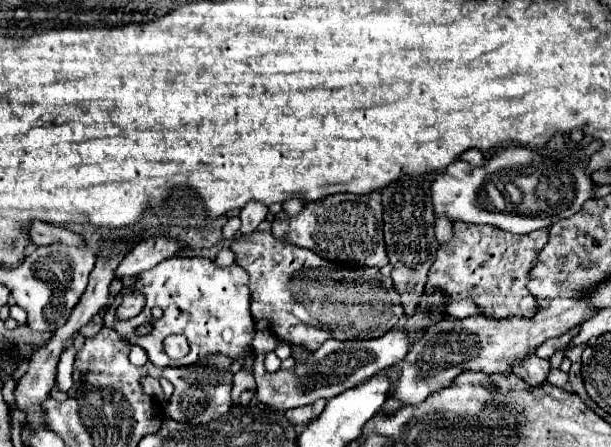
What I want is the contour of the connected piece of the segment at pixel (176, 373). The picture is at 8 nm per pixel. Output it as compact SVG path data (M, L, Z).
M211 356L201 360L199 364L183 366L183 368L163 368L163 378L167 378L175 392L169 404L165 404L165 414L177 422L187 424L207 424L223 416L231 408L231 388L233 388L233 374L229 372L233 360L229 362L227 356Z

